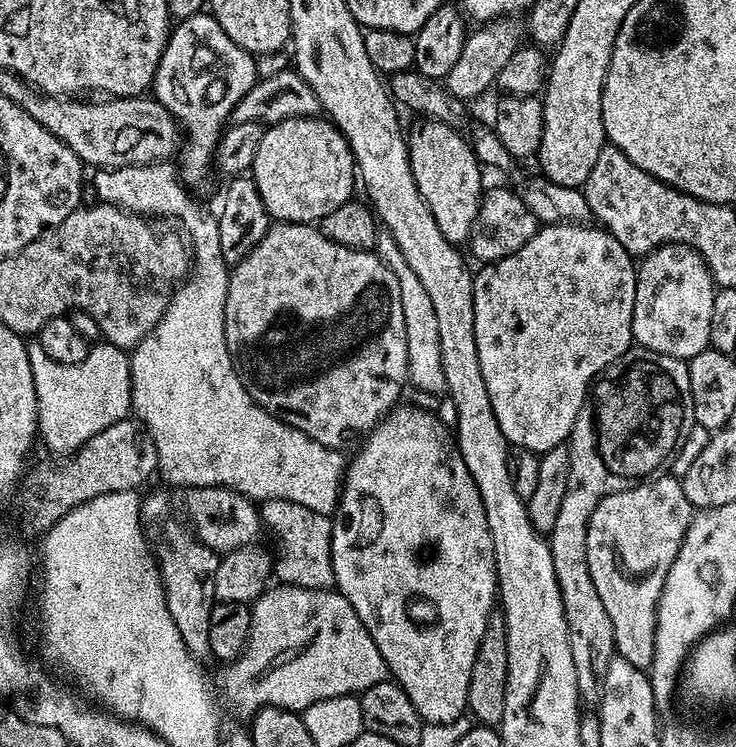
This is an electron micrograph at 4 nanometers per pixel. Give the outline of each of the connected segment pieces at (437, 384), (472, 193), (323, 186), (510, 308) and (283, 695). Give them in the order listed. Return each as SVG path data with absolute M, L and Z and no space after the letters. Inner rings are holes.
M391 238L379 241L378 255L394 274L394 278L398 278L398 286L402 290L402 318L406 322L406 358L411 387L416 387L428 396L443 397L447 388L442 371L442 350L438 350L438 321L434 315L434 305L430 303L422 282L418 282L418 274L414 274L414 270L406 266L406 258L402 258L398 246Z
M425 119L420 123L424 124L418 125L407 137L410 170L414 174L414 182L418 182L418 190L426 206L430 206L430 214L434 214L438 230L446 234L451 244L463 245L469 239L475 216L479 212L482 165L473 154L471 143L465 137L463 140L457 129L437 120Z
M319 115L290 118L265 127L262 143L258 146L258 154L254 154L250 175L258 186L258 194L262 194L262 202L269 217L273 221L286 224L315 225L324 220L326 214L331 214L332 211L338 210L338 206L353 199L352 187L357 187L358 184L356 160L346 138L331 120L321 118Z
M545 224L540 226L532 238L520 250L492 263L485 263L473 275L474 282L474 342L478 342L478 363L482 365L482 379L490 393L490 406L494 406L494 418L502 426L502 434L511 446L526 446L526 450L543 454L552 448L561 447L572 433L578 410L588 397L588 389L622 354L633 347L632 319L636 297L636 270L634 258L603 227L586 224Z
M280 584L269 587L251 605L251 609L252 625L244 653L231 661L220 676L224 683L224 696L234 707L255 710L274 706L303 710L322 698L359 694L389 679L388 667L382 654L378 654L378 646L374 646L374 638L370 638L366 626L362 626L362 618L354 614L354 606L346 602L341 592Z

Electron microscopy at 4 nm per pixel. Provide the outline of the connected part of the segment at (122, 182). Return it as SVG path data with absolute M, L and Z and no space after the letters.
M161 162L158 164L143 164L142 166L122 166L121 168L109 168L100 170L95 173L96 177L91 177L90 188L96 191L95 199L106 204L120 204L132 206L132 203L144 204L143 211L148 212L177 212L180 215L180 224L184 228L192 231L192 240L190 239L190 271L186 279L172 293L168 308L162 314L162 318L156 324L154 330L150 330L150 334L146 334L146 338L142 338L142 342L131 349L132 370L130 368L129 353L120 347L114 346L112 343L102 340L98 344L104 348L104 364L112 364L112 380L104 380L104 388L112 388L112 396L104 396L104 404L112 404L112 420L104 420L105 428L112 426L114 422L127 419L131 413L130 404L134 411L135 419L144 425L148 437L154 442L156 453L160 459L158 465L159 475L165 476L172 484L180 484L179 486L203 486L206 488L233 488L236 492L241 492L253 502L269 500L270 498L286 498L287 500L297 499L300 484L308 484L308 496L306 503L312 508L323 509L324 503L328 500L328 484L343 485L344 474L346 471L345 453L338 448L327 448L322 446L322 442L314 442L314 438L310 438L306 434L302 434L302 430L291 428L290 425L284 424L277 416L272 416L268 412L262 411L260 407L252 400L251 394L246 390L246 386L241 382L240 376L236 373L236 363L233 362L231 354L226 346L226 330L224 329L224 315L226 314L226 294L228 293L228 273L230 265L222 258L222 246L218 243L218 234L220 233L219 219L204 204L199 204L195 200L193 193L189 191L183 180L180 179L177 169L171 168L171 163Z

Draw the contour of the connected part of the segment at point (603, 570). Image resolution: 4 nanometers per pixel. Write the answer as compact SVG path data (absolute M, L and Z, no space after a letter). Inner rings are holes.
M671 474L657 476L655 480L622 490L614 496L604 496L594 512L590 514L586 530L586 566L590 568L590 578L602 598L602 606L614 626L615 655L626 658L630 666L647 670L654 658L654 630L656 629L656 607L664 589L666 574L694 515L692 503L686 498L684 485Z

